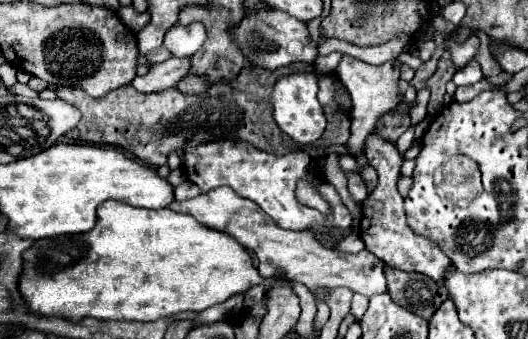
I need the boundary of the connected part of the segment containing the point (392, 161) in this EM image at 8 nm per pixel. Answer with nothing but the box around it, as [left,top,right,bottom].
[359,134,451,282]

